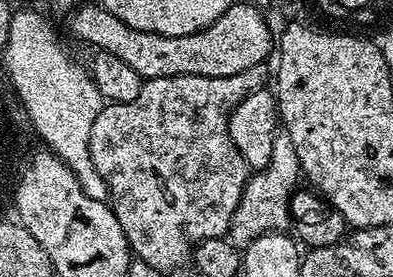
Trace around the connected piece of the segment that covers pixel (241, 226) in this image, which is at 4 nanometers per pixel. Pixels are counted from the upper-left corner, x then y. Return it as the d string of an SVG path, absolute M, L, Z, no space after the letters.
M278 133L274 139L274 153L268 164L248 176L248 184L244 186L244 192L228 226L228 242L243 249L248 246L250 240L257 239L259 235L284 231L290 223L288 206L292 200L292 193L297 190L299 183L296 182L301 182L301 179L298 149L294 149L294 141L290 141L286 133Z

